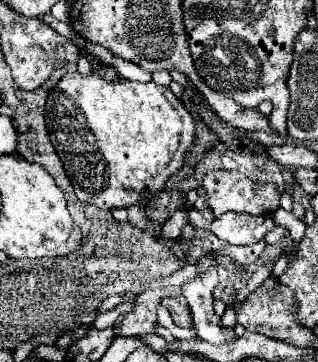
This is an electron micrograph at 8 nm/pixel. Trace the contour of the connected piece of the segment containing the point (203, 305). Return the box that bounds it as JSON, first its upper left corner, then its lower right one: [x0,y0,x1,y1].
[181,252,235,346]

